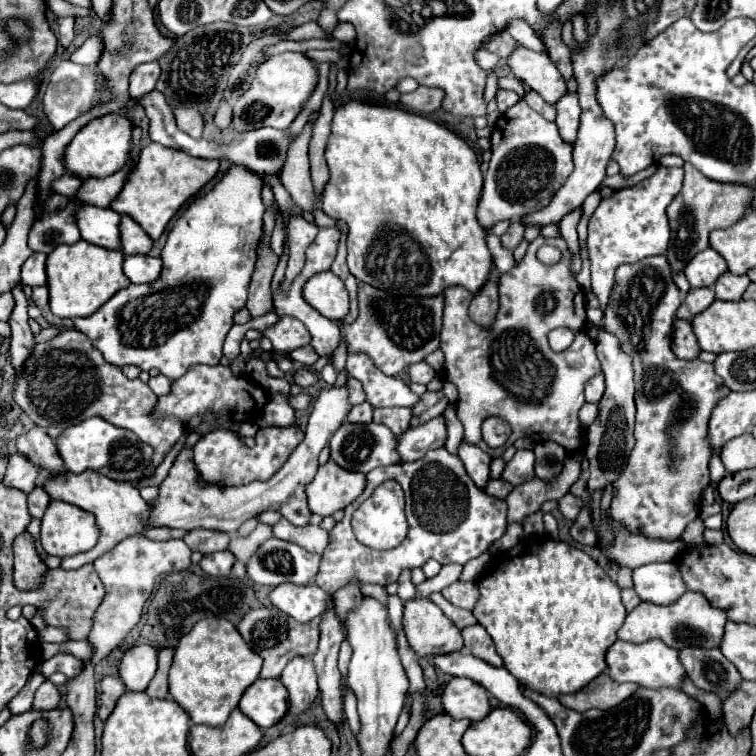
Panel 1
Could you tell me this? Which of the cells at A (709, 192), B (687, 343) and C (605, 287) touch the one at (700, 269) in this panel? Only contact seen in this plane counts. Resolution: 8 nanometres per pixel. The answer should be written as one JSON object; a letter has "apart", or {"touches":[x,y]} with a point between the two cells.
{"A":{"touches":[693,257]},"B":"apart","C":"apart"}

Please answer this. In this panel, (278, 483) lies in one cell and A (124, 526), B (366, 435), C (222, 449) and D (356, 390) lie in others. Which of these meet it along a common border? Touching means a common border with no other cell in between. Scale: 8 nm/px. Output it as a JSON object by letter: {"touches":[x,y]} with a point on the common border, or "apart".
{"A":{"touches":[146,516]},"B":{"touches":[335,431]},"C":{"touches":[261,480]},"D":{"touches":[348,395]}}

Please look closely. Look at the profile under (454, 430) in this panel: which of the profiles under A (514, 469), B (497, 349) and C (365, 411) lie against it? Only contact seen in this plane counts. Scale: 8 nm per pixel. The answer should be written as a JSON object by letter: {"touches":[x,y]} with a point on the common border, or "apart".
{"A":"apart","B":{"touches":[459,420]},"C":"apart"}

